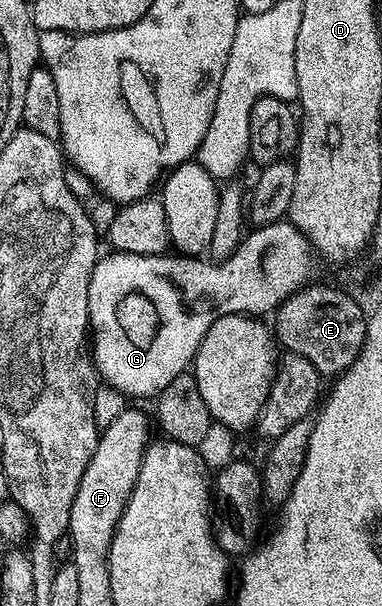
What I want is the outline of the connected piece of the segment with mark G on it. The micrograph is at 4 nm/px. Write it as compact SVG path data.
M271 221L269 225L257 225L251 231L253 233L249 232L231 256L221 263L196 255L147 257L112 251L109 257L101 256L90 275L88 288L88 328L94 342L97 374L125 398L155 398L166 383L171 383L195 362L206 331L219 317L231 313L271 314L289 295L303 289L309 280L308 268L312 265L314 253L291 221Z

